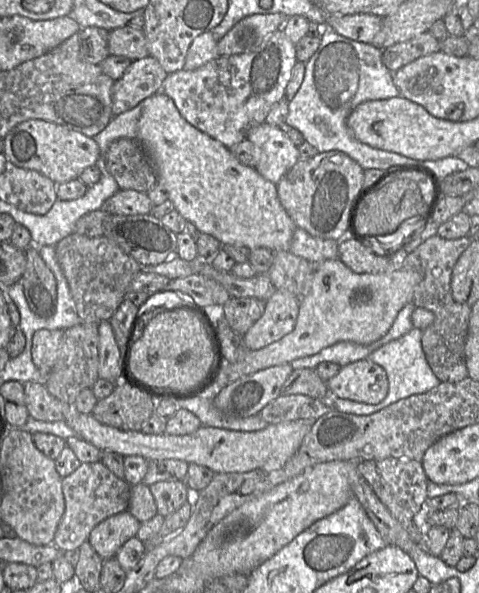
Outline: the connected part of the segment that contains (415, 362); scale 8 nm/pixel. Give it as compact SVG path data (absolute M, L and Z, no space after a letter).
M413 327L404 336L381 346L377 350L371 352L367 357L372 362L383 367L386 371L389 389L383 401L377 404L366 404L330 396L330 405L332 409L357 415L369 415L401 399L415 394L425 393L438 386L441 381L435 376L425 358L422 350L421 338L422 330Z

